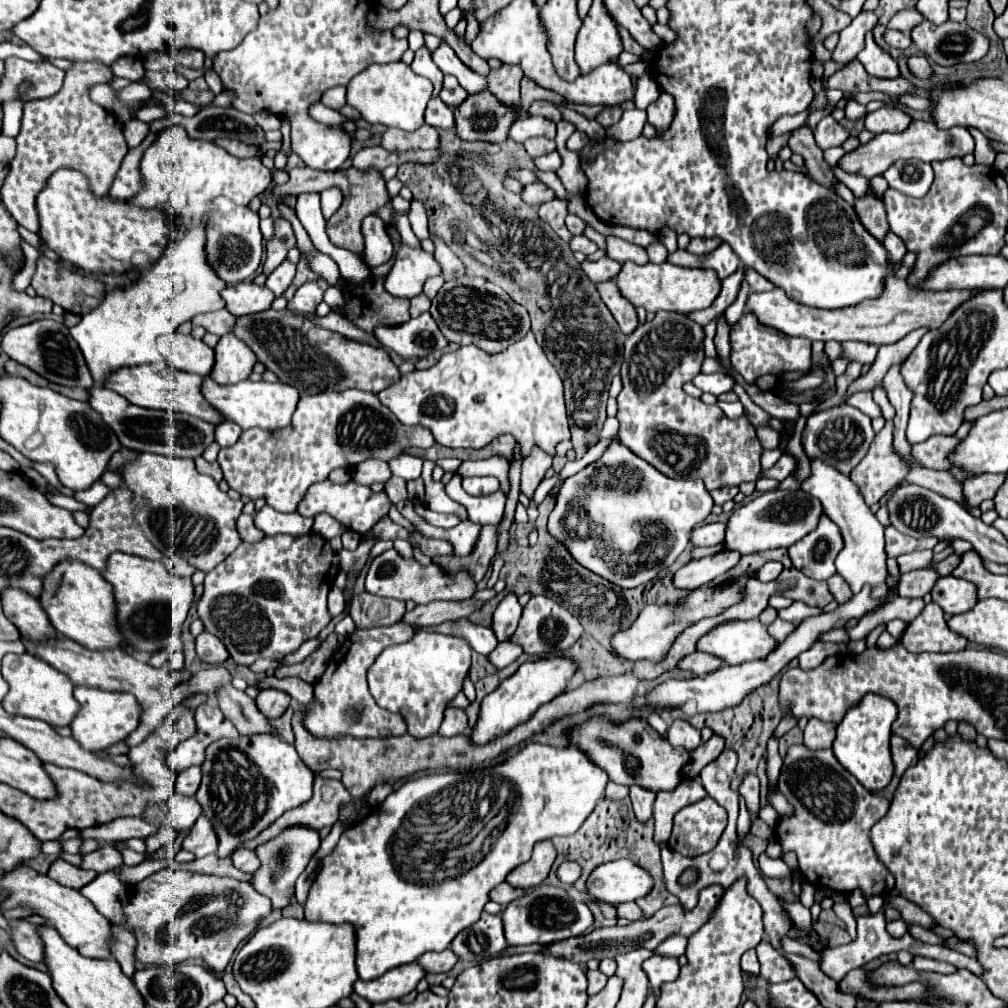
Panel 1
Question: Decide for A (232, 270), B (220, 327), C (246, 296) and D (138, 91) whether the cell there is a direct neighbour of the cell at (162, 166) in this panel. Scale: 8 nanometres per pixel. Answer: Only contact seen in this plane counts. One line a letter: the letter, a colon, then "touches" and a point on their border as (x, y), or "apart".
A: touches (206, 234)
B: touches (207, 312)
C: touches (222, 296)
D: apart

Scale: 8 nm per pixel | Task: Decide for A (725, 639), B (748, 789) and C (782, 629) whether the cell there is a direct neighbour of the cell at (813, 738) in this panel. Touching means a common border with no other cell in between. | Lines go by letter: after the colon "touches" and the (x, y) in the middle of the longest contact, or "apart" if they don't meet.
A: apart
B: apart
C: apart

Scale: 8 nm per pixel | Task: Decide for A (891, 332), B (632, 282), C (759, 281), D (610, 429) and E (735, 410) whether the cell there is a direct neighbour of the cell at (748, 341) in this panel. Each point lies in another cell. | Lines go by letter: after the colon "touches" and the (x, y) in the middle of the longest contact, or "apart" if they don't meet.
A: touches (777, 330)
B: apart
C: apart
D: apart
E: apart

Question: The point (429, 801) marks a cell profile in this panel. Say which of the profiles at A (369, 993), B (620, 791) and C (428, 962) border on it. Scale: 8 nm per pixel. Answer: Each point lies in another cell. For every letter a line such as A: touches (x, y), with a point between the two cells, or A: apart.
A: touches (386, 972)
B: touches (604, 788)
C: touches (432, 951)

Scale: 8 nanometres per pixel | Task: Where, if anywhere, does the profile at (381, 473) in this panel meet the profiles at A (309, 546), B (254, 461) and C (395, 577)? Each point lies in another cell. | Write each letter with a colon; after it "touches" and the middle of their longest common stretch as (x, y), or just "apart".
A: apart
B: touches (368, 459)
C: apart

